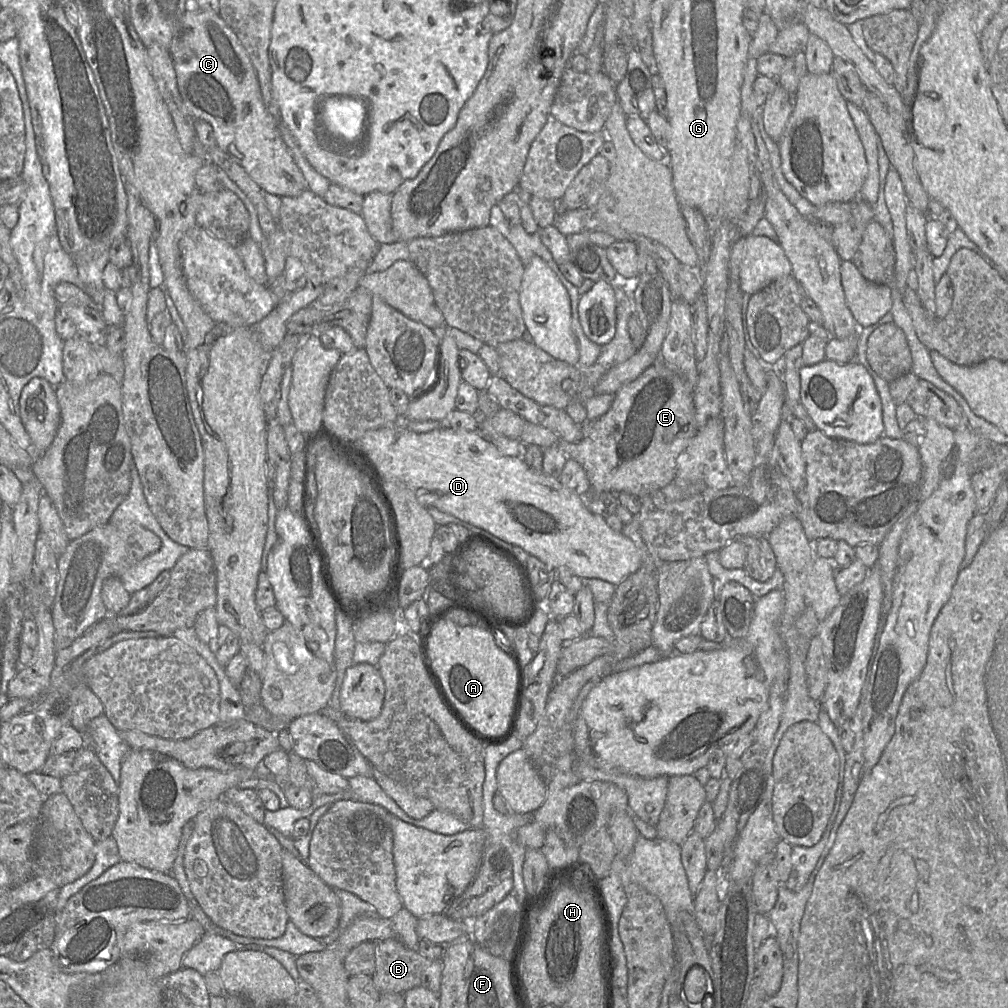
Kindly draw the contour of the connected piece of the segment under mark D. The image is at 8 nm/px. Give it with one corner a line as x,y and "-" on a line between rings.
393,424
368,430
355,443
375,464
383,480
403,482
414,492
421,505
435,507
519,546
552,569
565,566
584,580
598,578
618,586
642,564
643,549
639,542
612,530
605,518
592,513
584,498
563,486
559,478
531,469
522,456
501,453
479,431
458,431
445,426
416,433
405,425

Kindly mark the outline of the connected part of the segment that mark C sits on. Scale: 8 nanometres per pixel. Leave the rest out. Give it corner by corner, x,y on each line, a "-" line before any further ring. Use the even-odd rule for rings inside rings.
191,5
169,53
188,114
194,121
201,119
212,126
218,148
231,155
263,192
280,197
298,196
308,190
274,117
263,102
249,55
219,13

